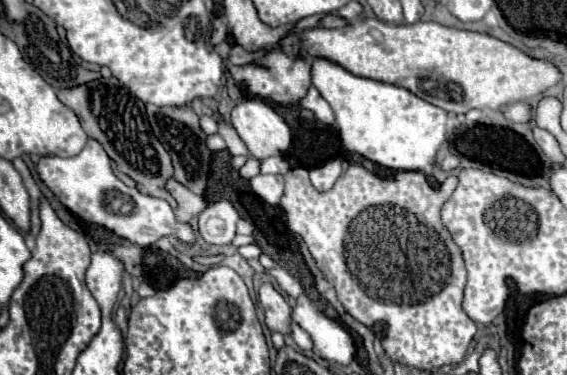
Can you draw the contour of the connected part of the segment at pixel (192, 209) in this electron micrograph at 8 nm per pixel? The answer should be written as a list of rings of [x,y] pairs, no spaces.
[[[173,177],[167,179],[165,183],[165,189],[173,195],[173,199],[177,201],[177,211],[175,211],[175,217],[179,223],[187,223],[191,217],[197,217],[199,211],[203,211],[203,207],[207,207],[205,199],[195,195],[193,191],[189,191],[187,187],[183,187],[179,181],[175,181]]]

